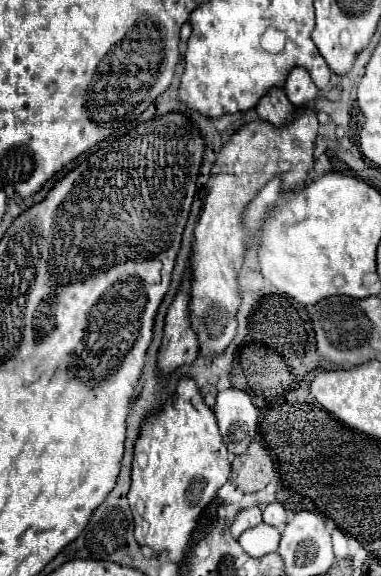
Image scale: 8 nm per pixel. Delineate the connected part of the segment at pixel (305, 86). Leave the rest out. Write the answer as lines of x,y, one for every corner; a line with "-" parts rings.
294,69
292,75
288,75
288,79
286,79
284,91
296,107
306,107
306,105
314,103
320,97
320,91
312,83
306,69

